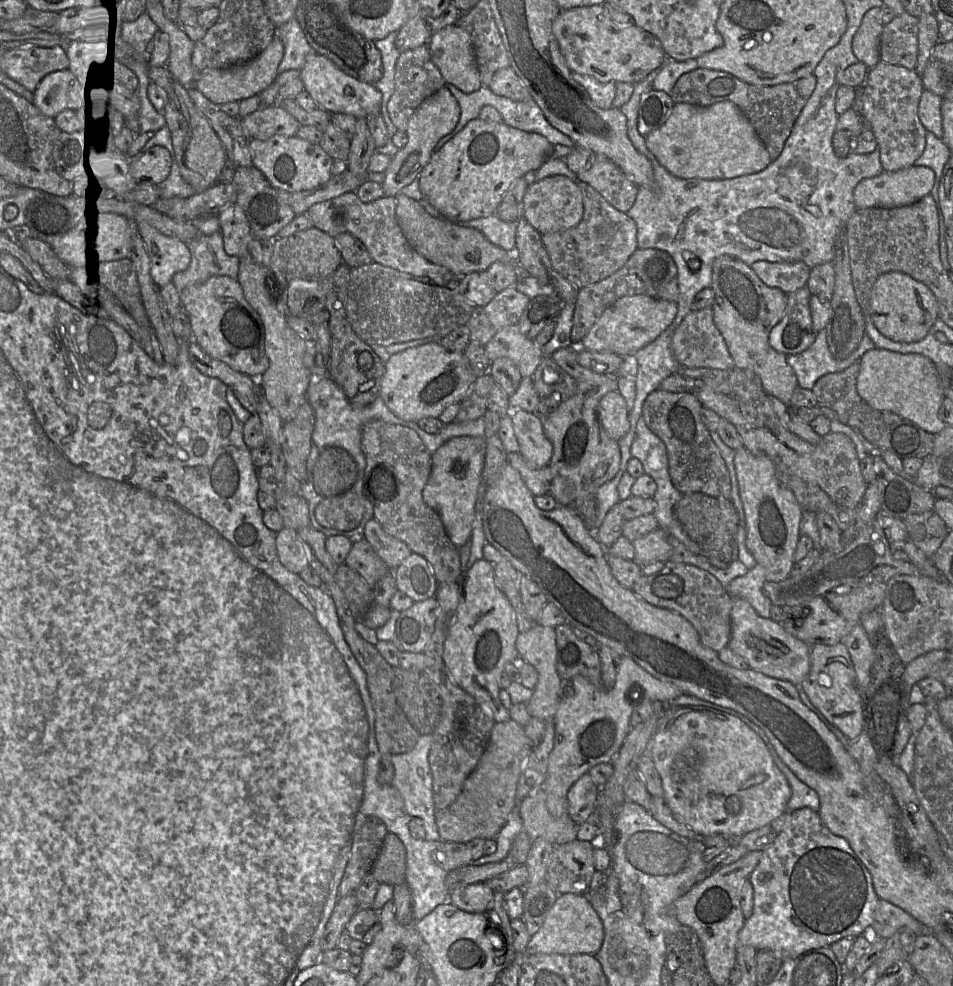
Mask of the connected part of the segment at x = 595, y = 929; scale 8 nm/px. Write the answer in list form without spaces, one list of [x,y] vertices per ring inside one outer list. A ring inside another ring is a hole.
[[[560,894],[548,910],[540,929],[530,937],[526,950],[516,954],[515,960],[521,964],[529,955],[534,954],[590,954],[600,950],[604,940],[603,923],[587,896]]]

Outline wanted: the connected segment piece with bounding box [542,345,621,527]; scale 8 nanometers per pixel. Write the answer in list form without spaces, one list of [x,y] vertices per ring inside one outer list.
[[[577,345],[560,348],[551,354],[553,361],[576,380],[577,392],[542,419],[544,433],[553,445],[549,466],[574,485],[575,499],[568,507],[572,507],[591,527],[597,514],[595,493],[601,485],[613,479],[620,468],[619,443],[608,435],[598,417],[600,400],[606,393],[618,390],[618,381],[616,376],[599,374],[581,366],[577,356]]]

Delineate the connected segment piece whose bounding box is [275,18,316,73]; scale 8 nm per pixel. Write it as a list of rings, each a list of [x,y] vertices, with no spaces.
[[[294,18],[276,27],[275,37],[278,37],[284,45],[284,56],[278,66],[278,73],[301,70],[307,57],[316,53],[309,45],[303,30]]]

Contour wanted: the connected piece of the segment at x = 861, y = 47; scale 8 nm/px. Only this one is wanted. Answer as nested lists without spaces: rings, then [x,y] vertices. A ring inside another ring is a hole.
[[[882,8],[868,10],[853,37],[852,50],[857,59],[872,68],[880,61],[879,44],[883,30]]]

